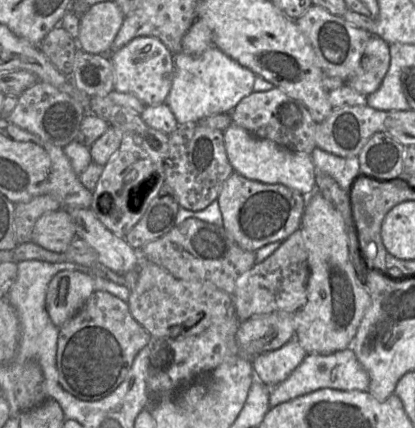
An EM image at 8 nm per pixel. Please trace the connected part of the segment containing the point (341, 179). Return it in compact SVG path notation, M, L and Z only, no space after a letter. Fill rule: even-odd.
M315 147L310 153L317 171L330 175L347 193L360 175L358 156L338 156Z

